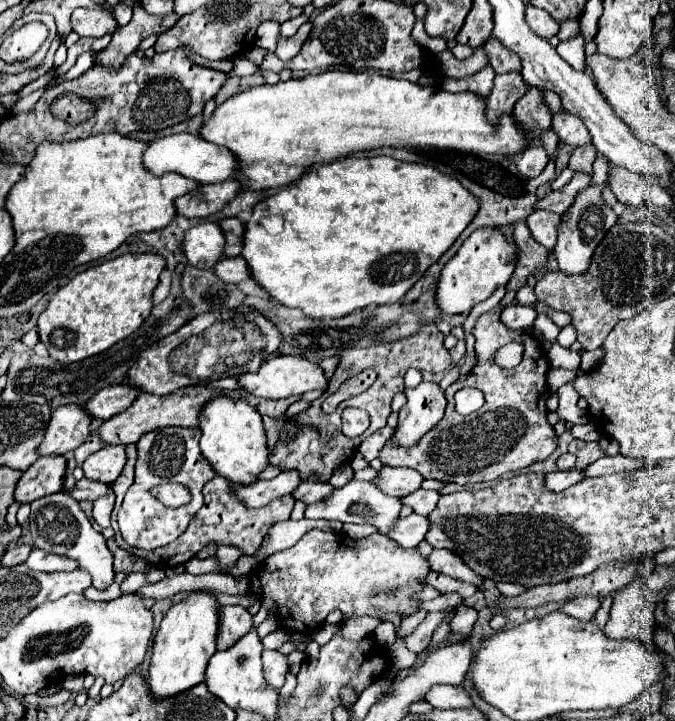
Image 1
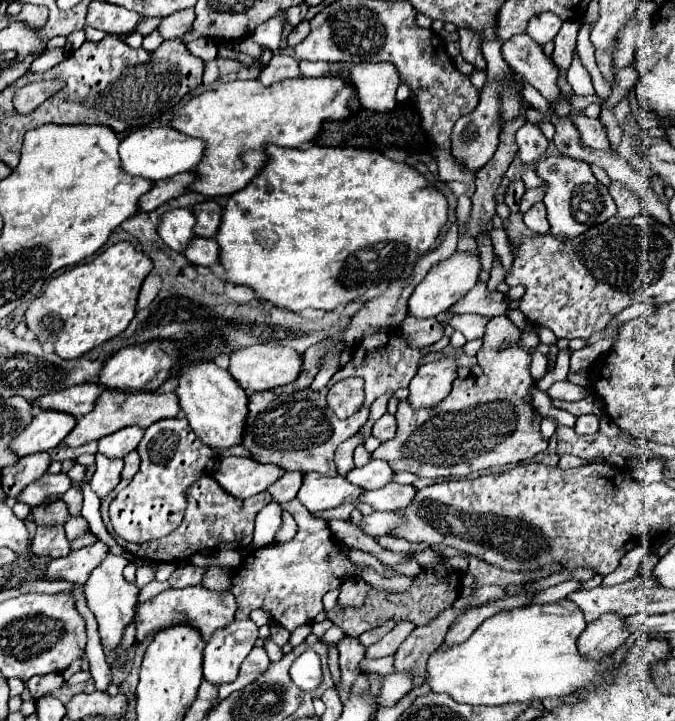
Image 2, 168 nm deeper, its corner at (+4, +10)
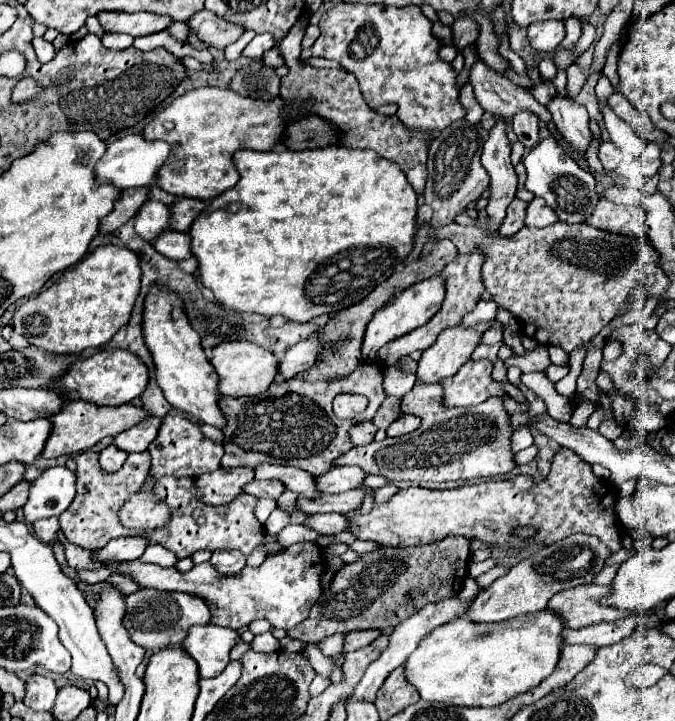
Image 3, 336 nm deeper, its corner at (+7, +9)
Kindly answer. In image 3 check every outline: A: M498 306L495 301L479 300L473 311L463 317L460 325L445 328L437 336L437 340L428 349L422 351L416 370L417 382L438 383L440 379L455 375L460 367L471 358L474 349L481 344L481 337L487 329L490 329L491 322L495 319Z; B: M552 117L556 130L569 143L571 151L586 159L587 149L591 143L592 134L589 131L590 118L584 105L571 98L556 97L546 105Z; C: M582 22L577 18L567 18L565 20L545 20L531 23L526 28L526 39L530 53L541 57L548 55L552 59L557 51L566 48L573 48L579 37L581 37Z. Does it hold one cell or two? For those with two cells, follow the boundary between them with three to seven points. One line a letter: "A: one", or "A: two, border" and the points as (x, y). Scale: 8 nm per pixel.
A: two, border (490, 322), (485, 320), (471, 326), (460, 324)
B: one
C: two, border (564, 20), (564, 37), (548, 55)

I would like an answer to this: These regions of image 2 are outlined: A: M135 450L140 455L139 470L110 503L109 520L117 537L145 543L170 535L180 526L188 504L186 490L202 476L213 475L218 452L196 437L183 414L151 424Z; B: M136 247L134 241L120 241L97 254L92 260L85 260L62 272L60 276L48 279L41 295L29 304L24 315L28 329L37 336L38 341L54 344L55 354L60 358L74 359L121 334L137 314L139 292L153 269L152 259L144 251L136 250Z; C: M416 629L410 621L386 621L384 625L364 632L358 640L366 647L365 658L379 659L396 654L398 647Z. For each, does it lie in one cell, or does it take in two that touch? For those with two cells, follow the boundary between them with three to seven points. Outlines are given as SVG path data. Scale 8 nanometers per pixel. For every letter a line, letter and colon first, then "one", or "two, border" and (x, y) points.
A: one
B: one
C: two, border (397, 621), (388, 633), (366, 647)

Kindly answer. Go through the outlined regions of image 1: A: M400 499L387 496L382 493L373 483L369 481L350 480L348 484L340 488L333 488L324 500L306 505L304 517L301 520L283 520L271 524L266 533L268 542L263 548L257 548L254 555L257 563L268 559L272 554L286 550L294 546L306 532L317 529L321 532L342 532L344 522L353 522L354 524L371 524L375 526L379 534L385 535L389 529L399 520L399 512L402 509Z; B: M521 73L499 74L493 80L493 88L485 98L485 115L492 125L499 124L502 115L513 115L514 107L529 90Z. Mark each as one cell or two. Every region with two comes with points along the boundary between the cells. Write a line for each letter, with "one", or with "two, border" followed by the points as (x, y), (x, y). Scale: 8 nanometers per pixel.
A: two, border (304, 517), (324, 519), (343, 522)
B: one

